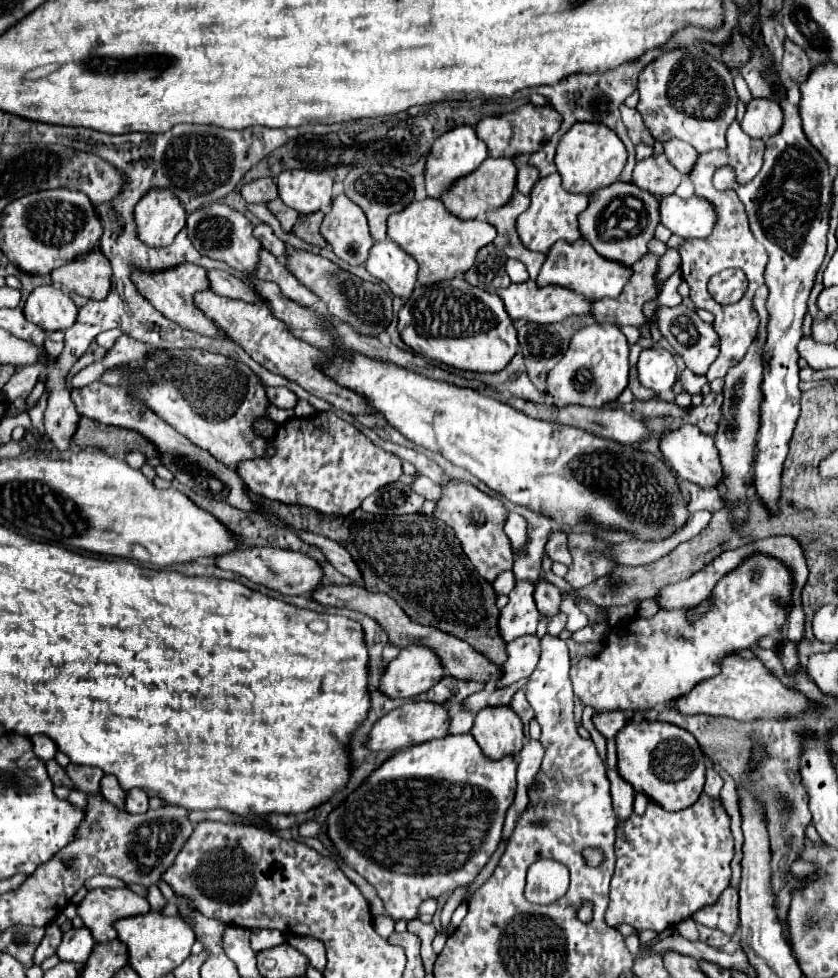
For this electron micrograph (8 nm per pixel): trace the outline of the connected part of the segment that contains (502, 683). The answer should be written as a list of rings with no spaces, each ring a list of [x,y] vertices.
[[[526,635],[524,639],[514,639],[506,645],[508,659],[500,667],[502,677],[496,681],[496,687],[508,687],[520,679],[528,679],[540,659],[540,641],[536,635]]]

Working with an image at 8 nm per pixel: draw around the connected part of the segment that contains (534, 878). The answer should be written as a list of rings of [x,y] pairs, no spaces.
[[[541,859],[532,864],[526,876],[526,899],[530,903],[554,903],[570,885],[566,867],[553,859]]]

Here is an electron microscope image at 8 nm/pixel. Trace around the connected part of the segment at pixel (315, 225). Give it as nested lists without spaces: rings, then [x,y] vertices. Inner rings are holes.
[[[316,211],[316,213],[310,213],[310,215],[302,215],[302,217],[298,219],[298,223],[294,225],[292,231],[294,231],[300,239],[304,239],[304,241],[308,241],[308,243],[314,243],[314,245],[318,245],[318,247],[326,247],[326,241],[324,241],[324,237],[320,235],[322,217],[324,217],[322,211]]]

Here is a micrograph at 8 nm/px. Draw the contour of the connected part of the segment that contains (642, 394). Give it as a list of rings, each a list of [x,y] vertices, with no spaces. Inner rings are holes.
[[[632,369],[632,371],[630,371],[630,389],[632,389],[632,393],[634,393],[634,397],[636,397],[638,401],[648,401],[648,399],[658,397],[654,391],[650,391],[650,389],[642,387],[642,385],[636,381],[636,369]]]

